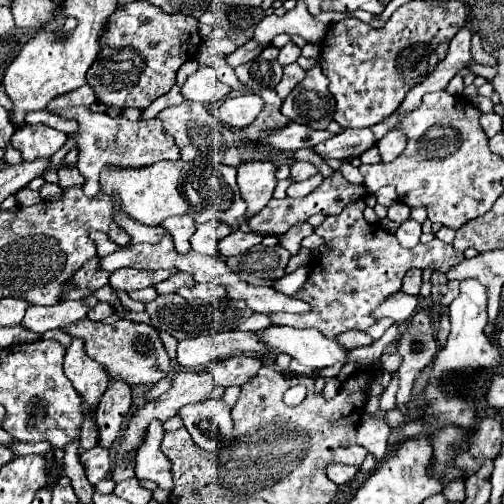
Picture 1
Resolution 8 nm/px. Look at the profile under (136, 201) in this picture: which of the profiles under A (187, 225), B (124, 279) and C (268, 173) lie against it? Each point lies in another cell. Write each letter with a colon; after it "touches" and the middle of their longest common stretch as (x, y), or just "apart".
A: touches (179, 215)
B: apart
C: touches (240, 192)

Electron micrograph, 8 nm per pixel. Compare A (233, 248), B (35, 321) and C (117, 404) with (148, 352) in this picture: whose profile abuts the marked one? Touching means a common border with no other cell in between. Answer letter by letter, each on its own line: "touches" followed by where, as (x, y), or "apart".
A: apart
B: touches (72, 322)
C: touches (121, 380)

